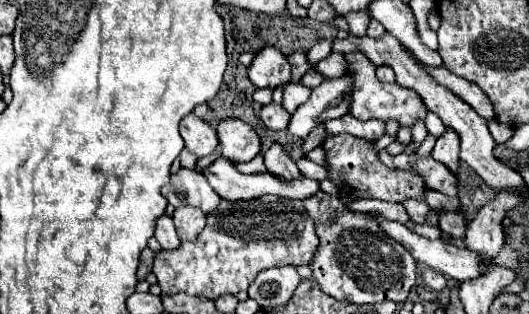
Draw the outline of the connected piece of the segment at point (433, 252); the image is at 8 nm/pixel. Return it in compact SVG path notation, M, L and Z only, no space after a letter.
M367 212L365 216L371 218L373 222L377 222L379 228L381 228L389 238L395 238L399 244L403 244L403 246L409 250L409 254L411 254L417 262L421 262L421 264L425 264L425 266L429 266L429 268L433 268L433 270L437 270L437 272L441 272L441 274L445 274L445 276L451 276L451 278L457 280L457 282L473 280L473 278L479 276L479 254L475 254L475 252L471 252L471 250L467 250L467 248L451 246L451 244L447 244L447 242L443 242L443 240L433 240L433 242L431 242L431 240L427 240L427 238L423 238L423 236L411 232L411 230L409 230L407 226L403 226L401 222L389 220L389 218L385 218L383 214L379 214L379 212Z

